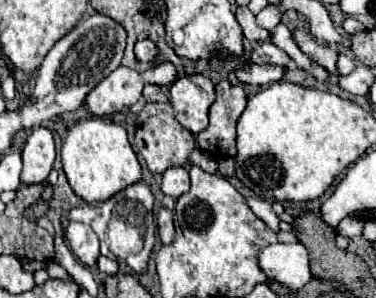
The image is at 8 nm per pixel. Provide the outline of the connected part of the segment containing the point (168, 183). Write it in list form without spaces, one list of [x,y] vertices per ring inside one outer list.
[[[169,168],[163,174],[163,182],[161,182],[161,192],[163,194],[179,198],[189,188],[191,188],[191,184],[189,184],[189,174],[187,174],[185,168]]]

